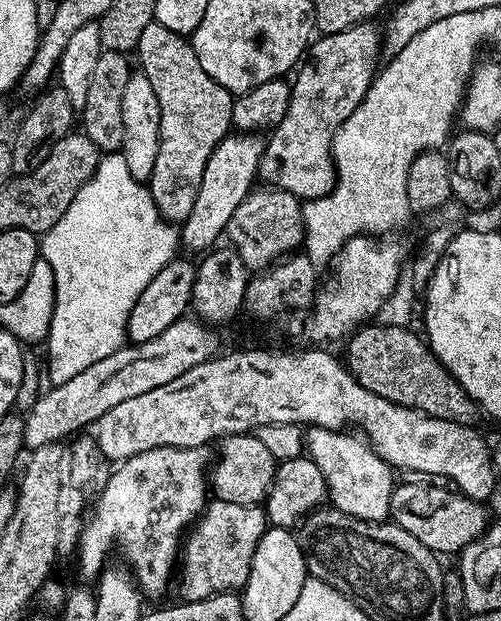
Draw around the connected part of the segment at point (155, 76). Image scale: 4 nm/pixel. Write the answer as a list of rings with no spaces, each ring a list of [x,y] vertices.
[[[156,21],[150,23],[140,36],[137,55],[142,62],[140,71],[152,83],[153,92],[160,103],[159,152],[148,186],[152,201],[156,201],[156,209],[162,218],[178,225],[188,217],[188,213],[192,213],[192,204],[196,201],[196,193],[200,193],[200,177],[204,177],[204,165],[208,165],[208,157],[212,157],[216,145],[220,145],[220,141],[231,134],[235,96],[224,89],[224,85],[212,81],[208,73],[204,73],[200,57],[196,57],[193,42],[187,36],[172,33],[172,29],[164,29],[164,25]]]

